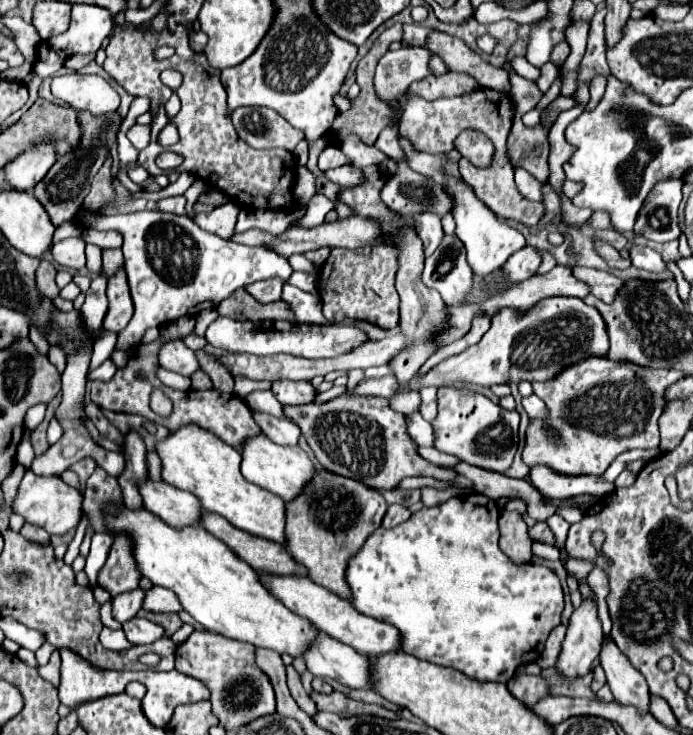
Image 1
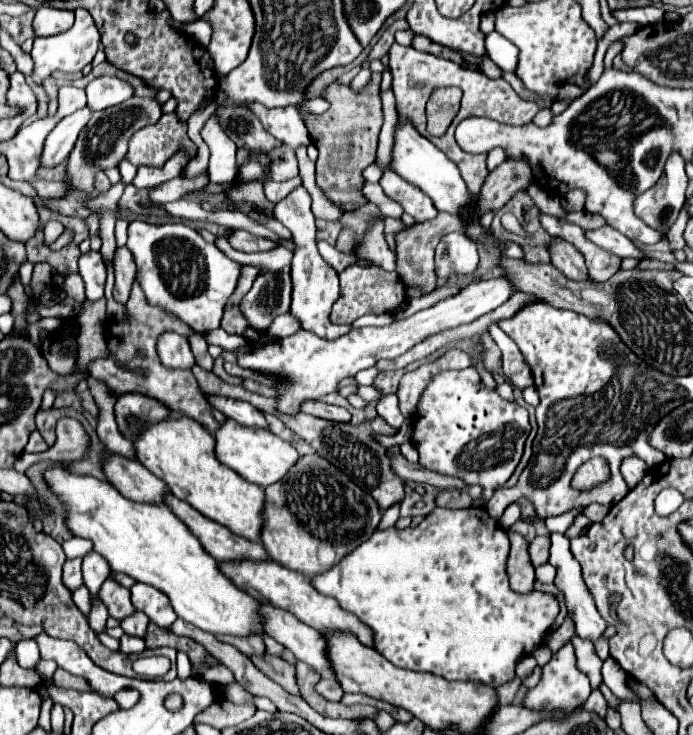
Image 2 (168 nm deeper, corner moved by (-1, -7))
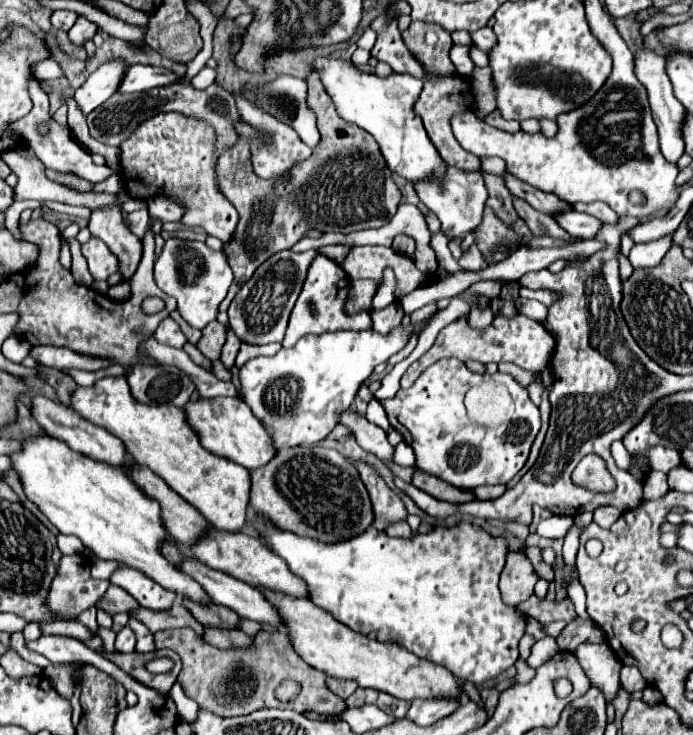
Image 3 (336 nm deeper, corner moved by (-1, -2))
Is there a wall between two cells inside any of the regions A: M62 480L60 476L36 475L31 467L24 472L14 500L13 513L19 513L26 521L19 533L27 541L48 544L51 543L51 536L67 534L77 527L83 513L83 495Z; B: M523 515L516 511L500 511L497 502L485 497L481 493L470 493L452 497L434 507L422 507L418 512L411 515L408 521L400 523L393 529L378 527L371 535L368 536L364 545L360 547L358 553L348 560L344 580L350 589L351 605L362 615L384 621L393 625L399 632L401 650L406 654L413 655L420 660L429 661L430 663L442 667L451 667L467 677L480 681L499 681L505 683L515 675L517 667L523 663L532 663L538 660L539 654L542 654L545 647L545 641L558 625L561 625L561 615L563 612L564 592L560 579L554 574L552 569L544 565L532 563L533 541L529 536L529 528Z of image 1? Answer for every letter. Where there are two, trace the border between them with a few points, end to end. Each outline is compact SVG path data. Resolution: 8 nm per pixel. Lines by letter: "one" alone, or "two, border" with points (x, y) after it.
A: two, border (26, 522), (42, 527), (51, 535)
B: two, border (501, 511), (498, 518), (499, 548), (515, 564), (531, 562)

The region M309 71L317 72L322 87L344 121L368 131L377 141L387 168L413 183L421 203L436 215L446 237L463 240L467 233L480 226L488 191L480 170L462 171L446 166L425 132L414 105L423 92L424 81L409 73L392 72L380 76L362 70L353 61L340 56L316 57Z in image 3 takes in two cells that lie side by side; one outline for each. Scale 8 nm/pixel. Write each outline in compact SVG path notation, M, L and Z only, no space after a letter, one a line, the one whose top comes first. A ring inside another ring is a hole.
M340 56L316 57L309 71L317 72L322 87L333 101L333 106L344 121L368 131L377 141L387 168L410 182L444 174L446 163L434 148L425 132L422 119L415 113L414 105L423 92L424 81L409 73L392 72L380 76L362 70L353 61Z
M446 166L444 174L435 174L432 178L412 182L413 189L421 203L436 215L441 224L441 232L446 237L463 240L467 233L480 226L484 214L488 191L480 170L462 171L458 167Z

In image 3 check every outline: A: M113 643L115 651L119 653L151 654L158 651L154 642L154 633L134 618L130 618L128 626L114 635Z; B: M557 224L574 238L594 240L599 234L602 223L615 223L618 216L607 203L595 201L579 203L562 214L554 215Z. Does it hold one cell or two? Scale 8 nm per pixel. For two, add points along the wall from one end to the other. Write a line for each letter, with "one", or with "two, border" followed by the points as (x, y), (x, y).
A: two, border (127, 626), (135, 635), (135, 651)
B: two, border (572, 208), (586, 212), (602, 222)

